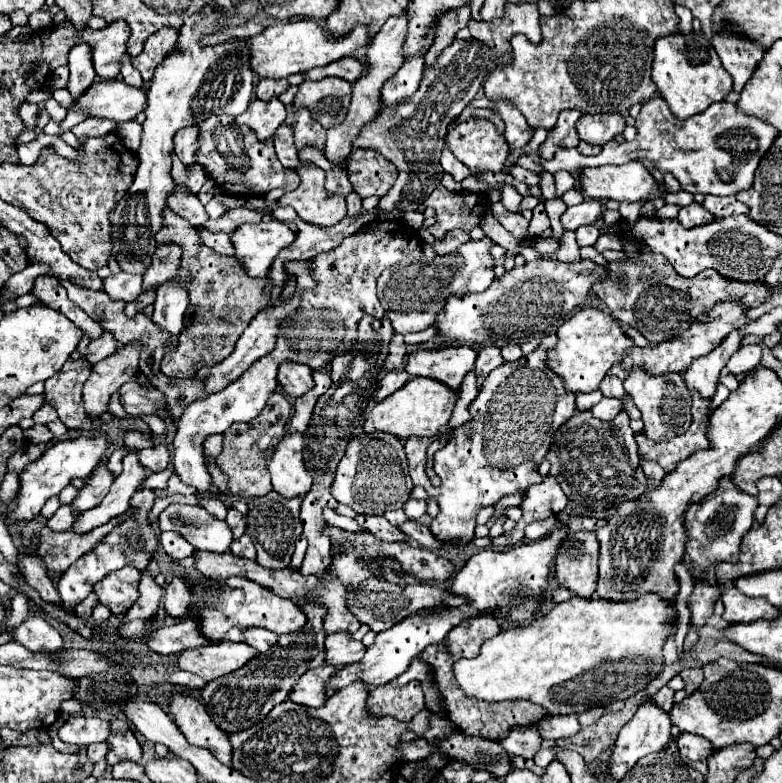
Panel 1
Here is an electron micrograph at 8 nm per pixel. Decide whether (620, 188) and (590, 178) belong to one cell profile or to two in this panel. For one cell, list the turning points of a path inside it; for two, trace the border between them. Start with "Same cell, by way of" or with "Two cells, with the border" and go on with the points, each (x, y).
Same cell, by way of (606, 187)

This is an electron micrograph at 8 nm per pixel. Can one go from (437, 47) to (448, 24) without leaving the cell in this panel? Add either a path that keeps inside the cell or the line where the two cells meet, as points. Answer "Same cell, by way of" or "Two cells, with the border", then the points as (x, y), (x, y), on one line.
Same cell, by way of (444, 36)

